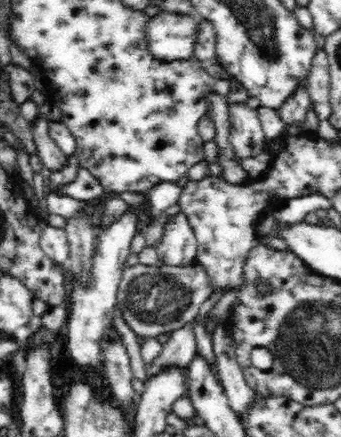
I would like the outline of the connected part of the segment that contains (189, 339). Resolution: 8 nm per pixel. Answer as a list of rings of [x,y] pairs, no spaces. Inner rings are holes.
[[[188,322],[184,327],[170,332],[169,340],[163,344],[160,355],[148,367],[147,377],[158,375],[170,365],[186,368],[196,355],[194,328],[192,322]]]

